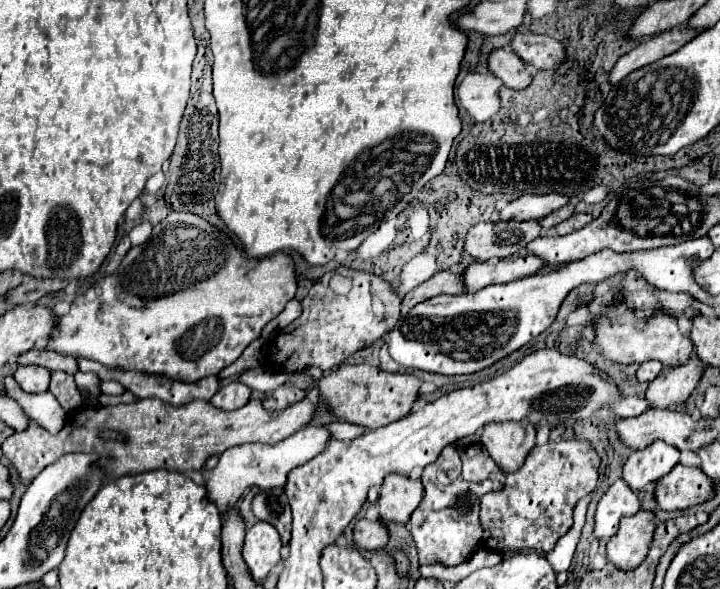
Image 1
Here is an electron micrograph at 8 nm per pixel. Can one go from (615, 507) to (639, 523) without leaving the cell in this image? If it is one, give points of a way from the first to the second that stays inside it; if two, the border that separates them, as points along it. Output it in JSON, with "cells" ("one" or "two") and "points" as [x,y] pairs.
{"cells":"two","points":[[608,541],[618,532],[621,519],[632,517],[641,509]]}

